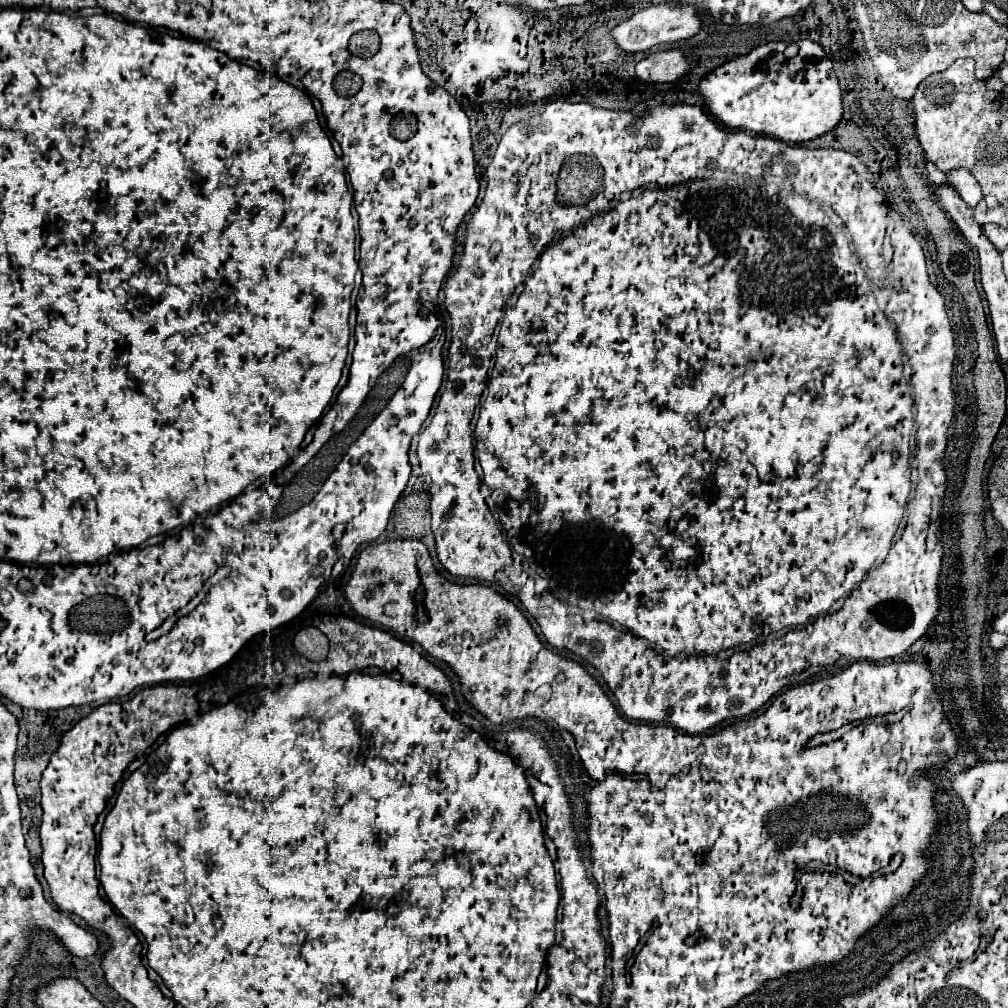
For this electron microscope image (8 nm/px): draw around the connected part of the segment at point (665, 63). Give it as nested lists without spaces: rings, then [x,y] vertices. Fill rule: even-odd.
[[[659,51],[635,65],[635,73],[645,83],[669,83],[689,73],[689,63],[679,51]]]

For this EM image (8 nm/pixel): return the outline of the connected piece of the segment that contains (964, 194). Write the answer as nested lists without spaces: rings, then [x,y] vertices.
[[[953,169],[951,173],[947,173],[947,181],[969,207],[975,207],[977,201],[983,197],[979,183],[969,173],[969,169]]]

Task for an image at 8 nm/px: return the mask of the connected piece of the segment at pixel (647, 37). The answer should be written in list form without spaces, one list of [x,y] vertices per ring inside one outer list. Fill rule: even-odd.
[[[665,3],[665,5],[647,7],[639,13],[635,13],[631,19],[621,21],[619,25],[615,25],[611,29],[611,35],[623,51],[635,53],[635,51],[647,51],[661,43],[675,43],[679,39],[687,39],[687,37],[695,35],[699,31],[699,27],[701,27],[701,19],[699,19],[695,7],[671,7]]]

